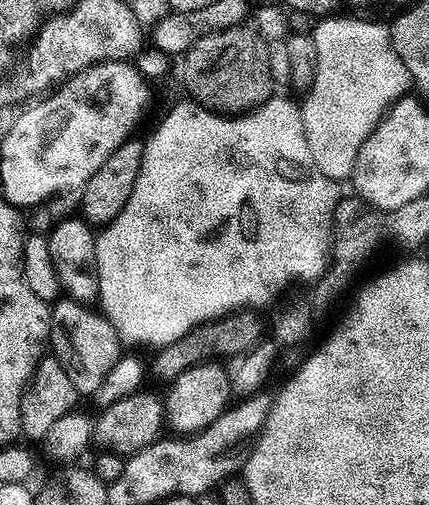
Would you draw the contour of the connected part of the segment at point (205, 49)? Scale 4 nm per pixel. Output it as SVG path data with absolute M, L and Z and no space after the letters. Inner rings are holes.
M250 27L225 29L201 37L181 58L185 96L219 115L251 113L275 96L276 86L268 67L268 45Z

